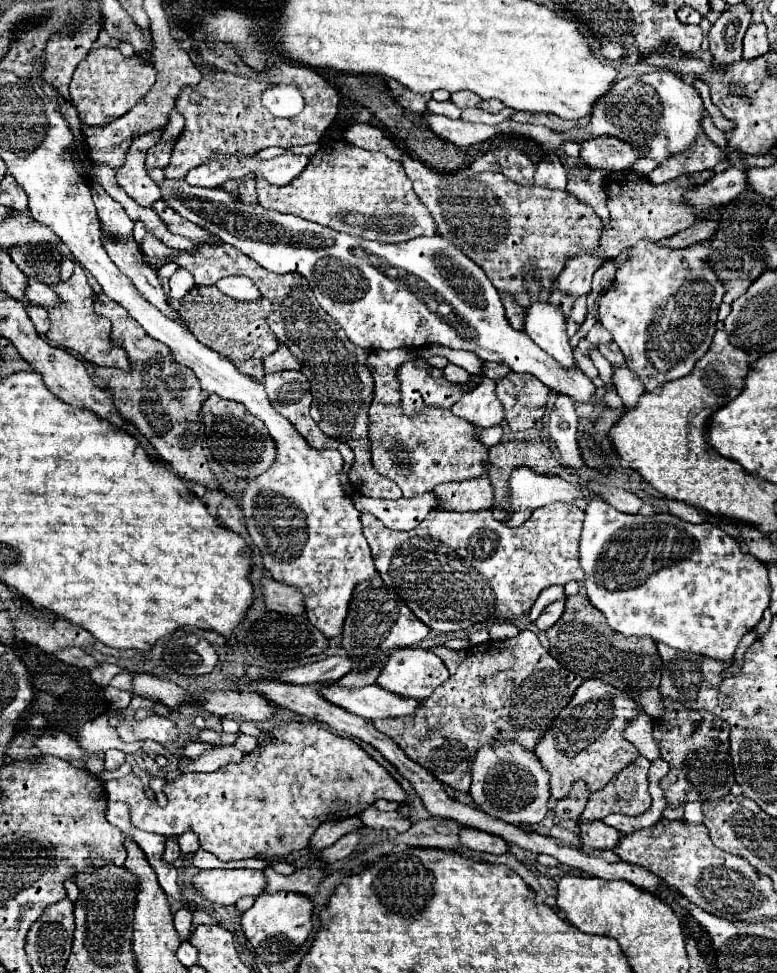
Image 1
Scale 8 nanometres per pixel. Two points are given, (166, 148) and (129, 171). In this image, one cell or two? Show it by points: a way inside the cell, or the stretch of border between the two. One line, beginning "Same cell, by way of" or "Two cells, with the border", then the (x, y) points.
Two cells, with the border (148, 172), (145, 169), (146, 154), (148, 153), (148, 150), (151, 149), (151, 147), (154, 147), (155, 145), (157, 145), (157, 143), (160, 142)

